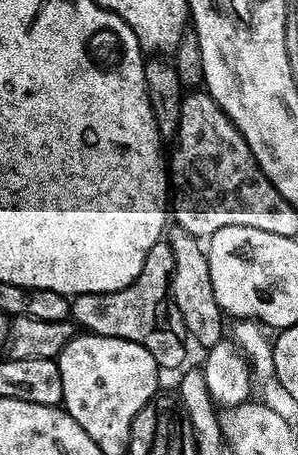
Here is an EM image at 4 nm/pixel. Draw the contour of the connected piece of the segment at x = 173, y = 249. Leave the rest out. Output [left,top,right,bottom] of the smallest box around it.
[166,224,225,350]

